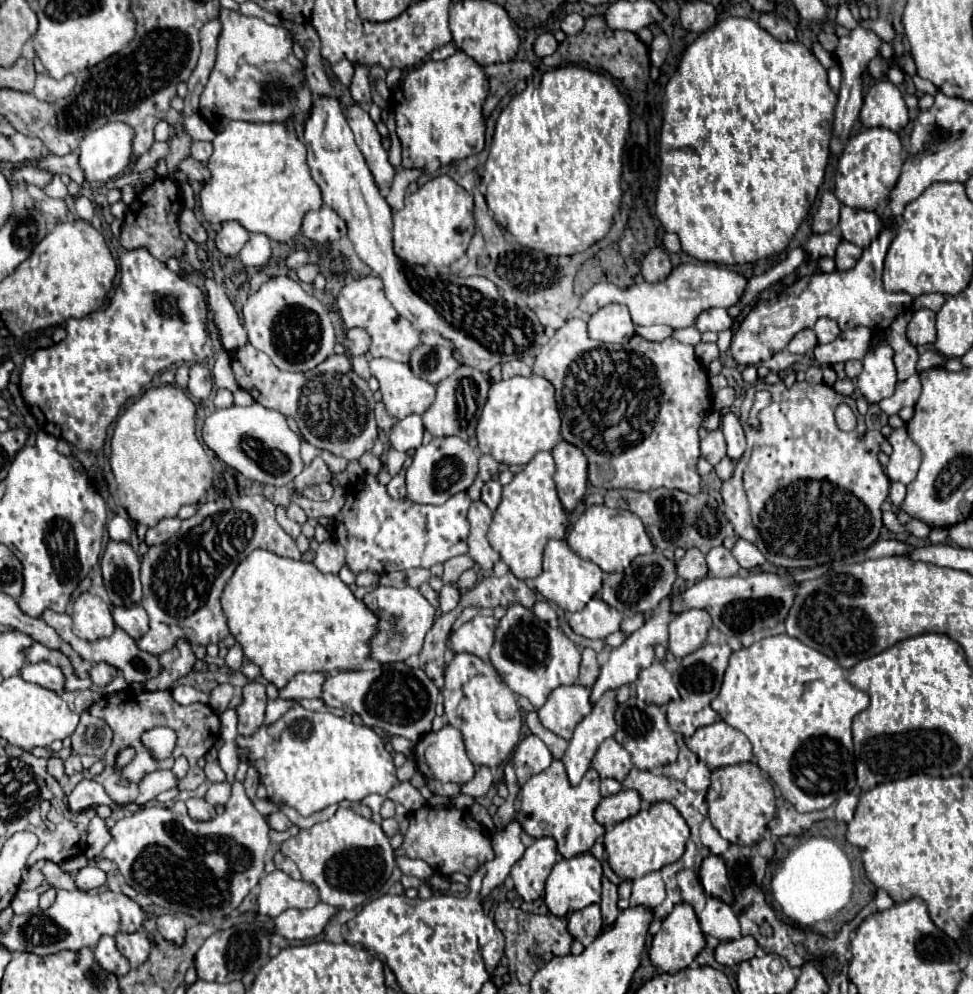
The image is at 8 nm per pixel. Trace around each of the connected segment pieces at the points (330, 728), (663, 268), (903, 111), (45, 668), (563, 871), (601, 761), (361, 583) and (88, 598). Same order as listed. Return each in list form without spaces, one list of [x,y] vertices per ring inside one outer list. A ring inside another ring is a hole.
[[[300,705],[286,711],[272,725],[258,727],[248,737],[238,735],[236,745],[248,751],[248,763],[260,773],[260,783],[268,789],[268,797],[276,803],[294,807],[304,817],[344,799],[362,801],[370,793],[386,795],[390,787],[398,783],[392,755],[384,749],[384,741],[372,731],[372,727],[354,725],[352,721],[332,713],[314,713]]]
[[[650,249],[648,255],[644,257],[642,261],[642,275],[648,283],[658,283],[658,281],[664,281],[672,271],[672,263],[670,263],[670,257],[660,249]]]
[[[888,79],[876,81],[864,97],[860,121],[864,127],[886,127],[900,133],[908,125],[908,109],[900,87]]]
[[[26,663],[20,671],[22,679],[30,681],[30,683],[36,683],[36,685],[42,685],[50,691],[56,691],[56,693],[62,693],[64,691],[64,675],[62,675],[62,669],[60,667],[54,667],[50,663]]]
[[[580,853],[570,859],[560,859],[550,877],[546,879],[546,895],[544,901],[552,915],[568,917],[574,911],[580,911],[592,903],[600,903],[600,881],[602,881],[602,865],[592,853]]]
[[[608,737],[600,743],[598,753],[592,759],[592,767],[600,773],[600,777],[612,777],[622,783],[626,773],[632,769],[630,753],[620,743],[616,743],[614,737]]]
[[[364,571],[364,573],[358,573],[356,577],[356,585],[358,587],[376,587],[380,583],[380,577],[372,571]]]
[[[90,591],[82,593],[74,601],[72,619],[74,619],[74,625],[72,625],[74,635],[86,641],[110,637],[110,633],[114,633],[116,629],[110,613],[110,605]]]

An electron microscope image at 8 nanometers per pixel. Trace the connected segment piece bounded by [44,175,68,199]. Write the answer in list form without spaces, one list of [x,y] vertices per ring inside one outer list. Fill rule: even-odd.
[[[58,175],[54,177],[54,181],[52,181],[44,191],[46,191],[46,195],[50,195],[50,197],[60,197],[60,199],[64,199],[64,197],[68,195],[66,185],[60,181],[60,177],[58,177]]]

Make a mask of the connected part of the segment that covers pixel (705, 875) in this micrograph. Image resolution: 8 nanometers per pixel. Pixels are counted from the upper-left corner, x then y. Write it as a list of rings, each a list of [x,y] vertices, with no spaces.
[[[720,855],[704,857],[698,875],[700,875],[700,883],[708,895],[718,897],[726,903],[734,903],[734,895],[732,895],[732,889],[728,883],[726,865],[724,865],[724,859]]]

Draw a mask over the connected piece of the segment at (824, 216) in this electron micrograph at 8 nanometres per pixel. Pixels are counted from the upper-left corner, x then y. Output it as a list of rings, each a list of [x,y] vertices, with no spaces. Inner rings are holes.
[[[826,191],[820,199],[820,207],[812,219],[812,231],[814,233],[830,233],[838,227],[840,219],[840,207],[842,203],[834,197],[834,193]]]

